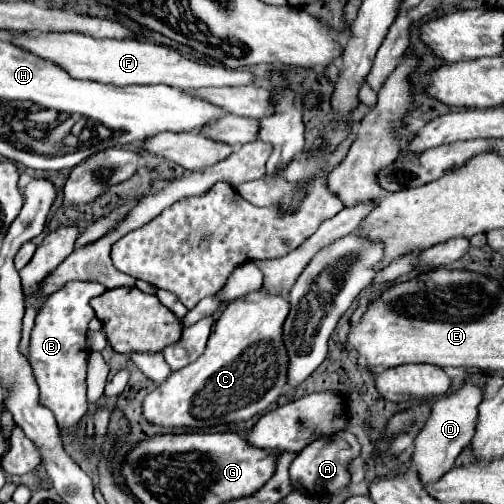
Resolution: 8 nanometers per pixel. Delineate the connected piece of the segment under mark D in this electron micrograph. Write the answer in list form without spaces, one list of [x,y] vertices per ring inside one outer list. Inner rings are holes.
[[[466,384],[456,394],[444,396],[432,406],[432,418],[428,418],[428,426],[424,426],[420,438],[416,438],[416,444],[412,446],[410,454],[412,464],[416,466],[418,476],[424,478],[424,482],[436,482],[440,474],[446,474],[454,466],[462,448],[470,444],[476,428],[480,402],[482,402],[482,390],[478,386]]]

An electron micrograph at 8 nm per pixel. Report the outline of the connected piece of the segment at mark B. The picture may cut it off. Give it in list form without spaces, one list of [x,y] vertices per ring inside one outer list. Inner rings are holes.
[[[68,282],[64,288],[48,296],[48,300],[42,304],[30,334],[28,360],[40,386],[40,402],[44,402],[44,406],[52,410],[60,432],[76,426],[88,410],[86,366],[90,352],[86,346],[86,332],[88,322],[94,318],[90,298],[104,292],[106,288],[100,286],[100,282]]]

